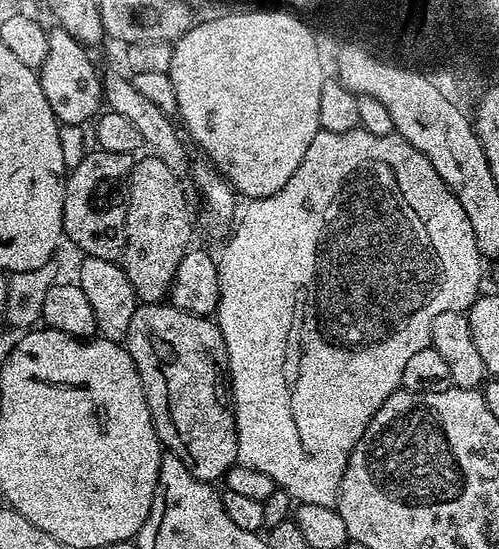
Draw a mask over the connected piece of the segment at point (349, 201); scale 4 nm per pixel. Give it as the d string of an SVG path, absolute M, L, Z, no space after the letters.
M362 127L349 132L321 130L314 134L314 142L310 142L306 149L302 166L294 170L294 178L290 178L282 190L266 198L248 200L245 205L245 208L243 205L239 209L224 253L218 256L220 302L214 317L220 325L224 348L228 352L226 375L230 381L230 403L236 413L238 460L245 468L268 475L277 488L284 488L290 493L293 501L333 507L346 462L358 438L362 438L370 418L378 414L382 402L386 402L386 398L401 387L406 361L418 354L418 350L431 345L434 318L438 318L438 314L446 314L446 310L467 313L470 305L481 295L482 257L474 238L474 226L470 226L470 218L466 218L466 210L462 210L462 202L458 202L446 182L442 182L438 170L434 170L432 163L418 149L398 134L379 136Z

